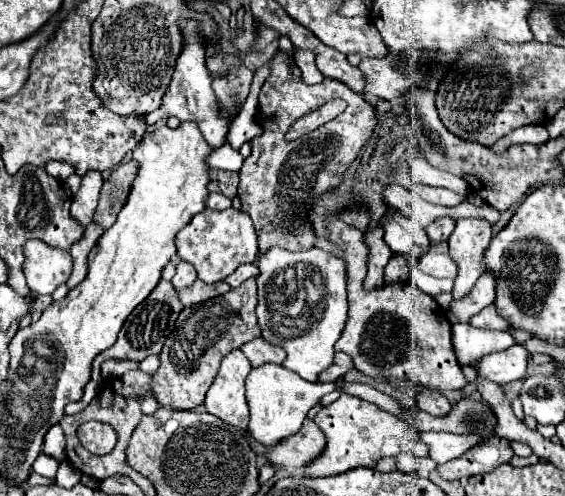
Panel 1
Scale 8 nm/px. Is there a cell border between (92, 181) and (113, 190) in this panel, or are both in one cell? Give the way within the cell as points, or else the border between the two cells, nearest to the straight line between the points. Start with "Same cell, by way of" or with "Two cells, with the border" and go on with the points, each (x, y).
Two cells, with the border (93, 222), (93, 216), (96, 207), (98, 206), (98, 201), (100, 198), (100, 191), (102, 190), (105, 181)

